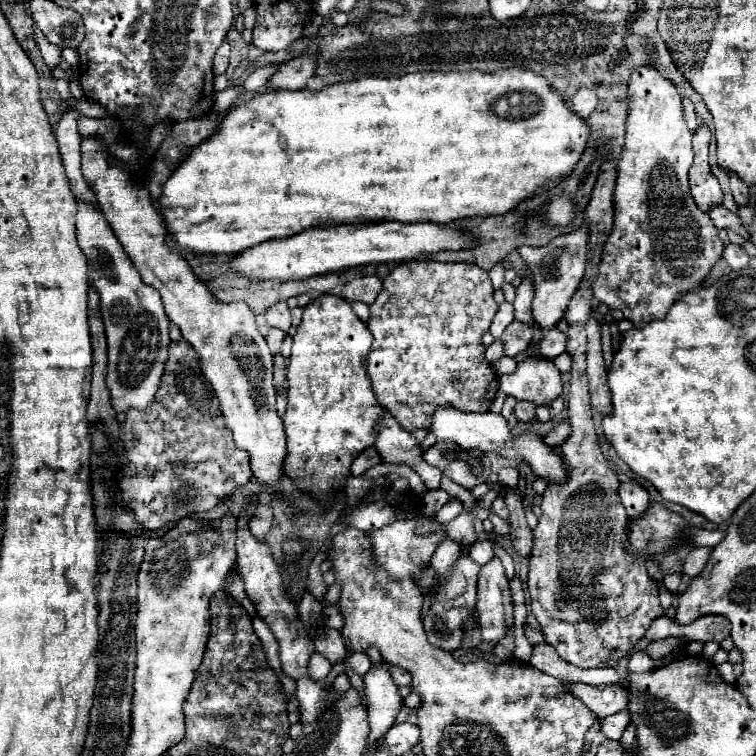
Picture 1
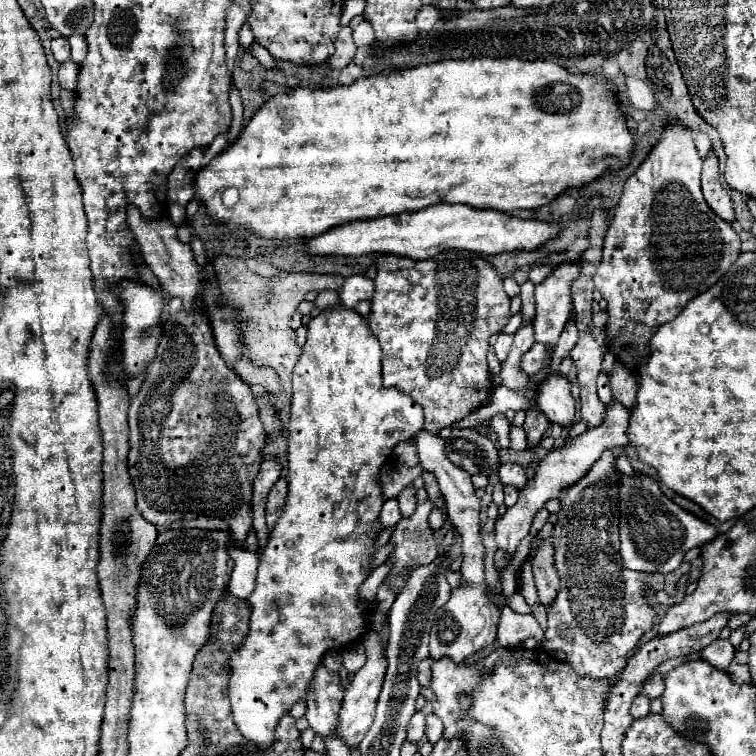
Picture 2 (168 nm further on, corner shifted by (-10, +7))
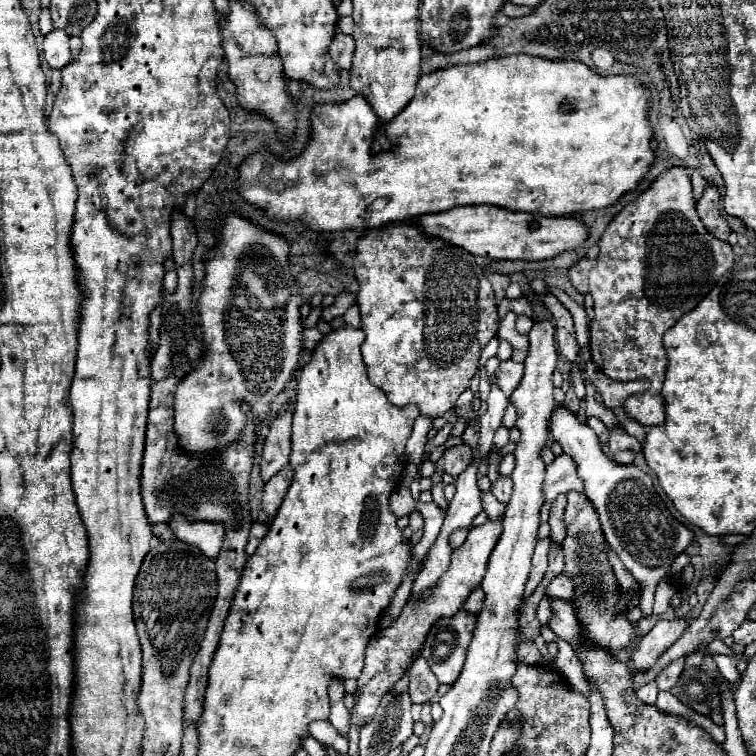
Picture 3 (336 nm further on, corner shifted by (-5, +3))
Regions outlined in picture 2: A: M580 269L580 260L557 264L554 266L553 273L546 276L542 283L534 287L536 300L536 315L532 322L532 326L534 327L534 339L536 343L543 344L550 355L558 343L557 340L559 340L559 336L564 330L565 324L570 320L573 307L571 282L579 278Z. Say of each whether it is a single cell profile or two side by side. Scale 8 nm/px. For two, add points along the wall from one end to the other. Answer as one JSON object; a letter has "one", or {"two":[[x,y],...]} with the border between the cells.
{"A":"one"}

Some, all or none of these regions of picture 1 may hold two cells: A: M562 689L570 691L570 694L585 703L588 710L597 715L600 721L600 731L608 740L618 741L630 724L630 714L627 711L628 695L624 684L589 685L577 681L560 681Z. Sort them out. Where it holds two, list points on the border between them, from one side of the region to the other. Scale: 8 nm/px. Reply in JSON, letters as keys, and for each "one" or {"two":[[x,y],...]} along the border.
{"A":{"two":[[626,709],[611,713],[599,720]]}}

